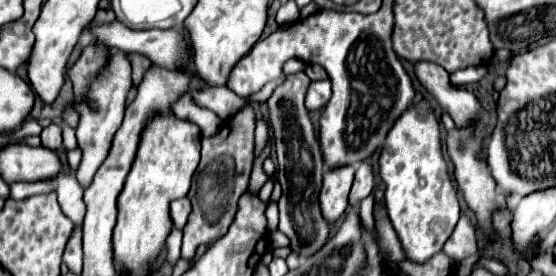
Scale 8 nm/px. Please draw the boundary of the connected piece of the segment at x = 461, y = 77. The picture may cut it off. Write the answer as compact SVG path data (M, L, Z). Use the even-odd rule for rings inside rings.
M480 65L480 67L466 67L466 69L450 73L450 81L452 81L452 85L470 85L470 83L480 81L484 75L486 75L486 67L484 65Z

